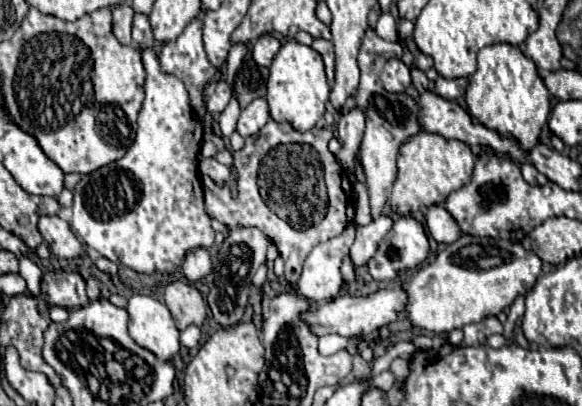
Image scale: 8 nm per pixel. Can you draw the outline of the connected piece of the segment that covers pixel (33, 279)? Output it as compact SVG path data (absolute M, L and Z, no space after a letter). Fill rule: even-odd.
M21 257L21 259L19 259L19 275L27 281L27 289L29 289L33 295L39 295L41 269L39 269L29 257Z

